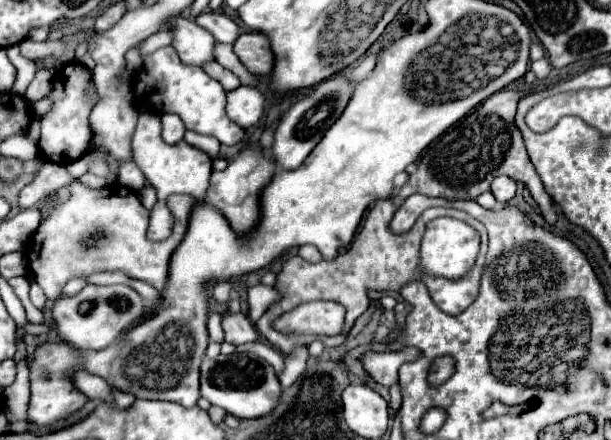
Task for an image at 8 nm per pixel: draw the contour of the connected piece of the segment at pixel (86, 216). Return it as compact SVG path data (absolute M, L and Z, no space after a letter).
M78 180L70 186L70 200L56 206L54 212L40 222L38 234L28 242L30 268L36 282L42 286L46 298L56 300L62 296L64 284L74 276L90 276L102 270L122 270L126 276L144 280L156 290L164 290L168 280L168 262L178 242L186 234L188 218L194 206L190 196L170 196L168 207L174 214L172 236L164 242L146 240L148 210L140 204L138 196L124 186L110 184L104 188L86 188Z

